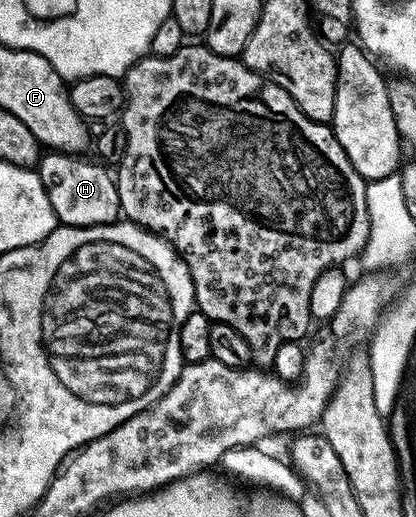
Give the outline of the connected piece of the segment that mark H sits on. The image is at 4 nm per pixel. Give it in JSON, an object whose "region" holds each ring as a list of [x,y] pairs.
{"region":[[[48,150],[40,157],[40,181],[46,190],[46,198],[50,198],[50,206],[54,206],[54,214],[60,224],[98,226],[115,224],[121,219],[115,175],[103,163],[95,159],[87,160],[88,158],[84,154],[61,150]]]}

